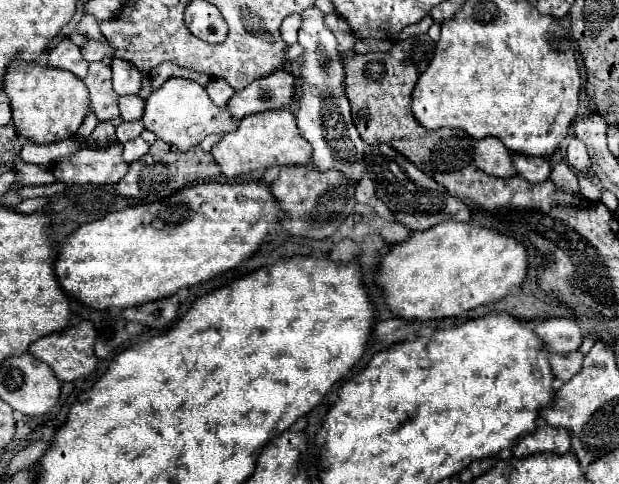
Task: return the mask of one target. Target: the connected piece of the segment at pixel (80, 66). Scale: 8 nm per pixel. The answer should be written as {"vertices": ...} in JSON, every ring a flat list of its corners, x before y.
{"vertices":[[68,36,62,38,56,48,50,50,50,54,48,54,48,66,56,66,56,68,62,68,62,70,70,70,80,80,88,72,88,62,84,60,82,48,76,46]]}

